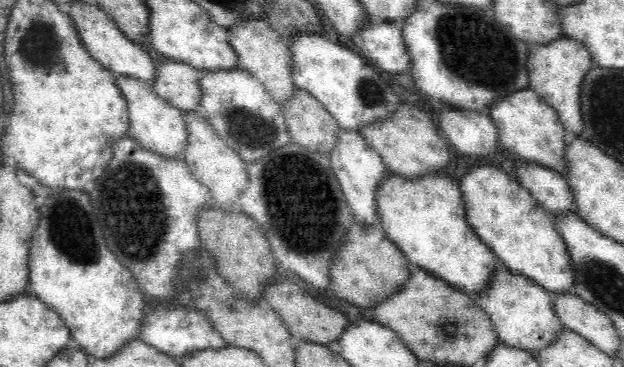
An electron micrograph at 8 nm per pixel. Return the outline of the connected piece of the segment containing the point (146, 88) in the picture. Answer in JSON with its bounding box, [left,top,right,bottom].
[116,76,186,159]

